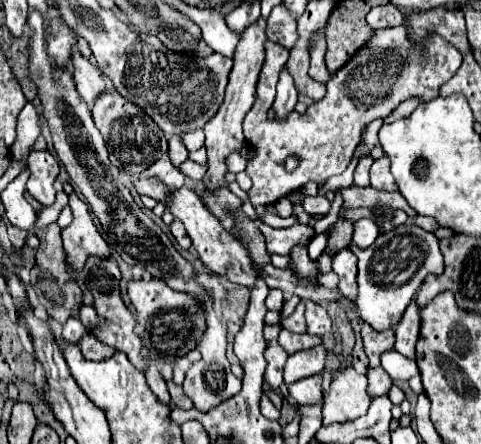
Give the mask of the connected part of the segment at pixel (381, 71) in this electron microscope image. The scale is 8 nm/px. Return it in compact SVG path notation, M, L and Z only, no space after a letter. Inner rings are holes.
M406 22L396 28L374 30L368 44L364 44L364 48L360 48L344 68L330 76L326 96L320 102L314 102L306 114L290 114L290 120L286 122L268 122L268 110L275 100L280 68L286 66L288 50L276 42L265 42L258 98L244 118L246 142L256 148L256 156L246 166L246 174L252 178L248 200L254 208L278 202L288 192L300 190L306 182L318 182L318 186L322 186L328 178L342 174L360 142L362 128L372 120L392 114L400 102L414 96L420 98L420 102L438 98L440 86L460 68L462 54L448 46L448 42L438 34L428 34L414 42L408 30ZM290 154L300 158L300 166L292 174L284 176L284 158Z

